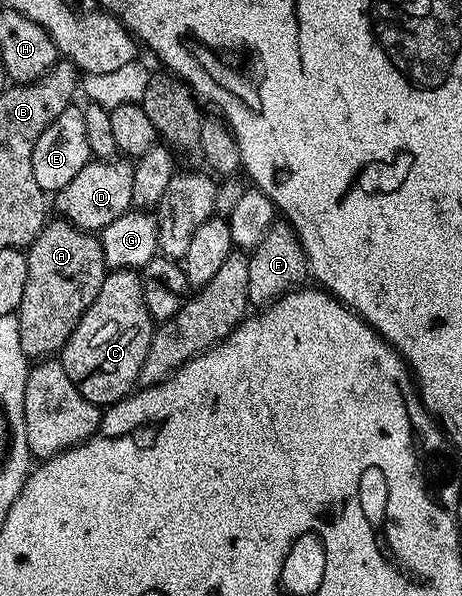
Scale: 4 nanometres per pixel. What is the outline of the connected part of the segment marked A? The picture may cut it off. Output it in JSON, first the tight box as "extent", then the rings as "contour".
{"extent":[18,221,106,360],"contour":[[[55,221],[45,224],[40,235],[26,250],[26,292],[22,292],[18,317],[22,352],[30,360],[44,360],[59,355],[86,308],[94,304],[94,296],[98,296],[98,288],[102,288],[106,273],[104,253],[100,244],[90,240],[90,232],[82,236],[82,230],[74,232],[71,222]]]}

